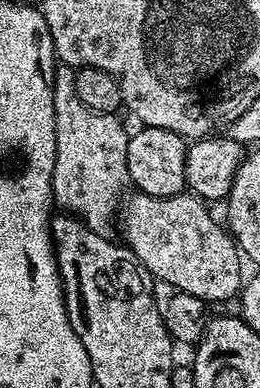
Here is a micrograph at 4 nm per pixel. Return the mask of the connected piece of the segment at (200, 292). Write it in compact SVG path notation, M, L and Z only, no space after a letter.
M135 191L122 202L117 225L120 230L123 228L122 240L127 248L133 251L133 255L137 255L137 259L150 271L156 282L164 281L172 285L172 290L200 297L207 303L234 300L242 290L241 251L230 232L215 221L208 209L200 198L187 191L175 197L154 197Z

